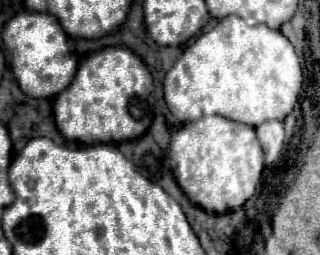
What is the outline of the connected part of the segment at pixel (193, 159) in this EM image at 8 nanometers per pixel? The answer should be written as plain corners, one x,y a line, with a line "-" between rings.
222,116
200,118
176,130
170,140
170,160
174,178
190,202
216,214
244,206
254,196
264,170
264,154
254,128

